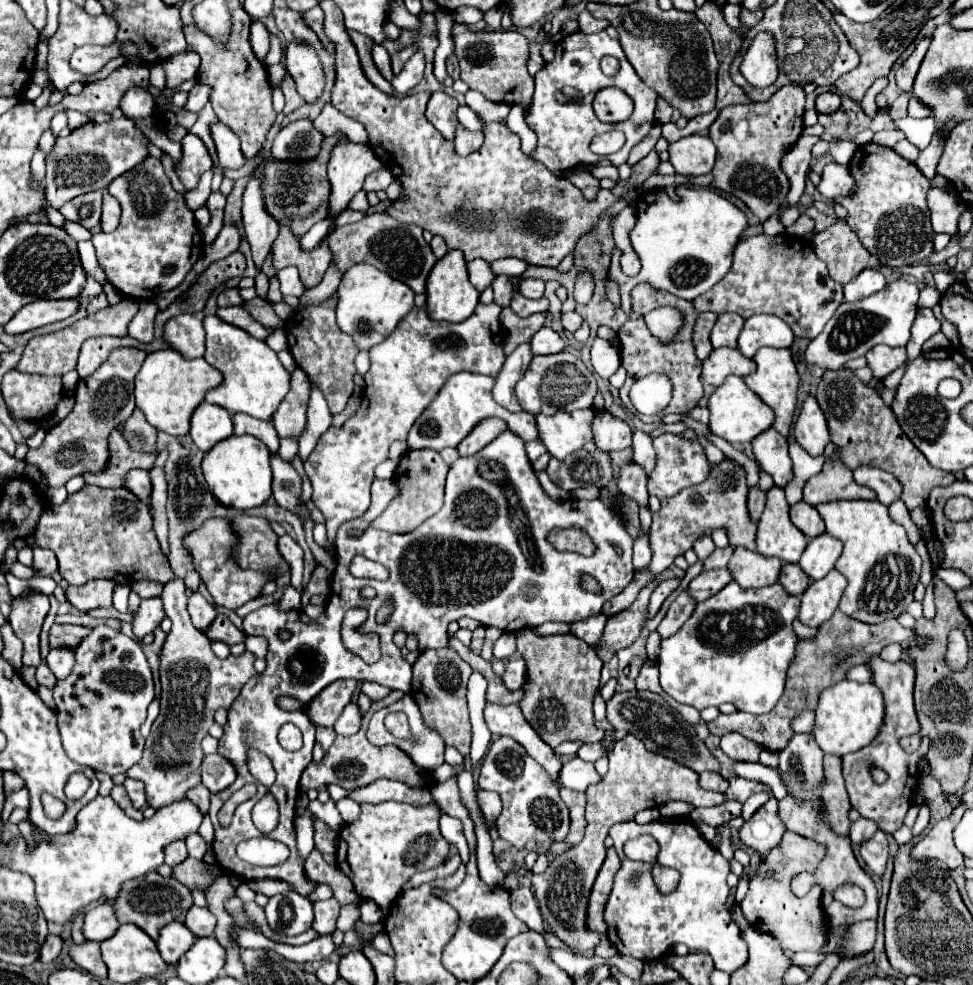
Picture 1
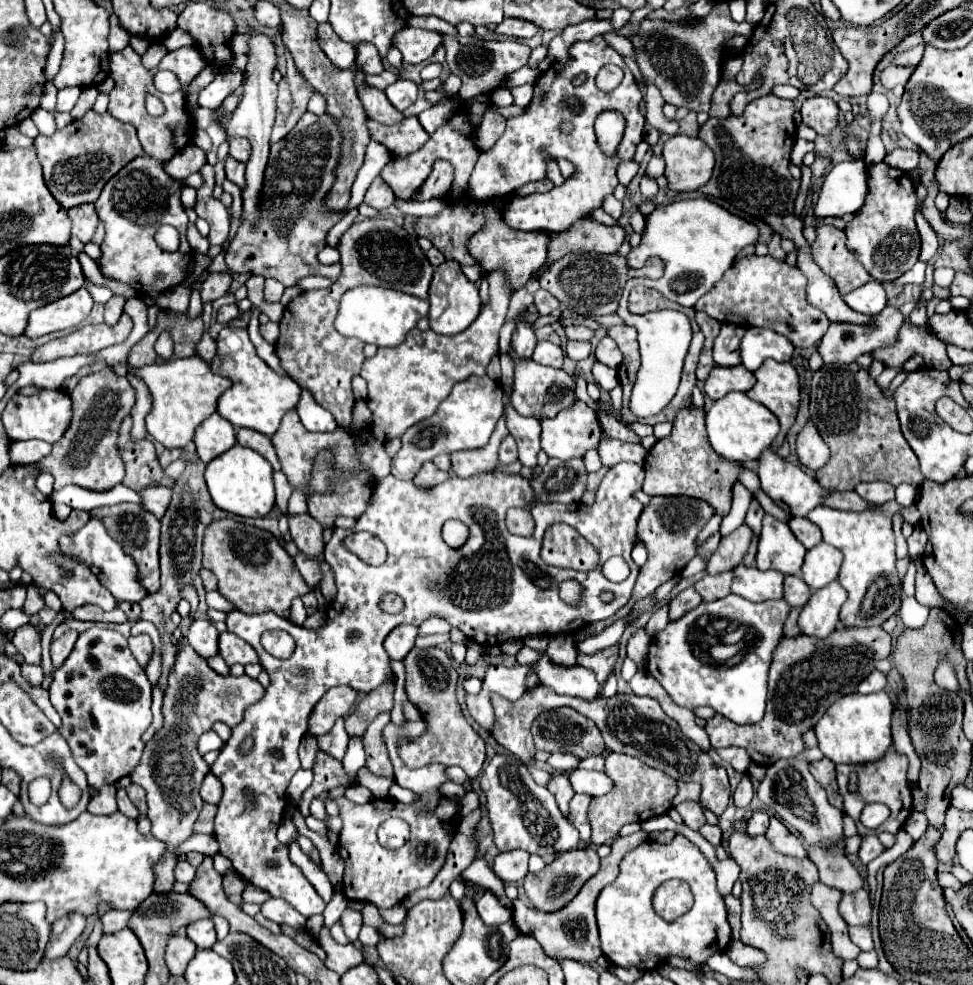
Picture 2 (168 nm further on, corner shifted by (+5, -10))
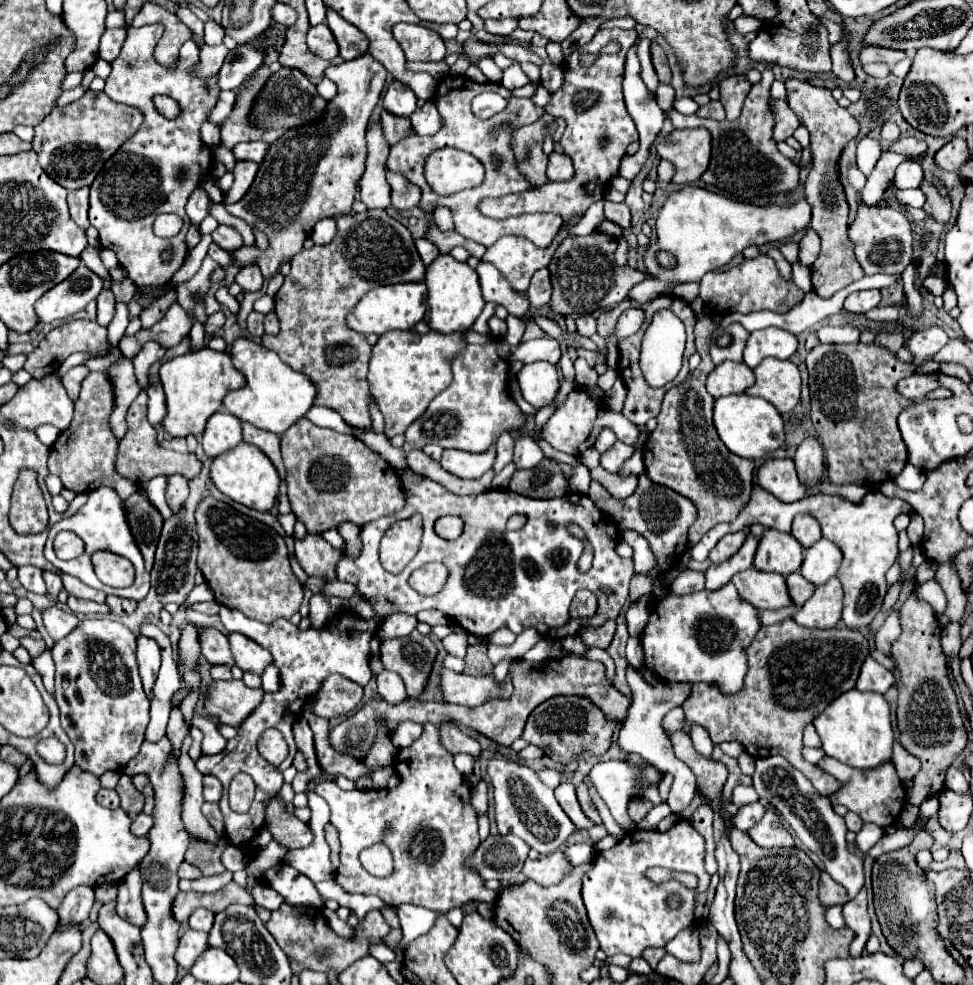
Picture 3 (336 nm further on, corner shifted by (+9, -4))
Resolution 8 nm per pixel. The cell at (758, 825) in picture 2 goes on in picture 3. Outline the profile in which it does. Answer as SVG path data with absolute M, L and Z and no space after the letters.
M760 801L756 803L748 803L748 805L740 805L738 813L734 817L734 827L738 831L748 831L752 825L756 825L756 821L760 821L760 817L764 815L764 805Z

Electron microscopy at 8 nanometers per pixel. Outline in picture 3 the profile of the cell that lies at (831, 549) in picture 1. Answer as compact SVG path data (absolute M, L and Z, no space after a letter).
M820 539L816 545L806 549L800 573L810 583L820 585L838 573L840 563L842 563L842 551L832 541Z

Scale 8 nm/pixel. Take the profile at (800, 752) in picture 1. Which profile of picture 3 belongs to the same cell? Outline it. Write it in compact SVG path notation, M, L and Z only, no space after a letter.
M780 755L756 759L756 773L752 779L754 779L754 789L760 795L760 799L772 803L782 813L784 821L792 827L798 839L824 861L828 875L846 889L848 899L854 899L858 891L864 887L864 869L862 869L864 859L852 855L846 849L844 835L848 829L844 825L844 817L834 813L828 797L820 795L814 789L814 785L808 781L808 777L804 777L802 771L792 767Z

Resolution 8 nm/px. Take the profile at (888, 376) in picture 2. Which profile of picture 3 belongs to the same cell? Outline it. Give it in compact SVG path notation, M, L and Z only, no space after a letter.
M928 327L918 333L914 333L910 339L905 340L903 346L913 354L913 362L916 368L926 363L926 359L932 353L938 353L948 341L948 335L940 327Z

